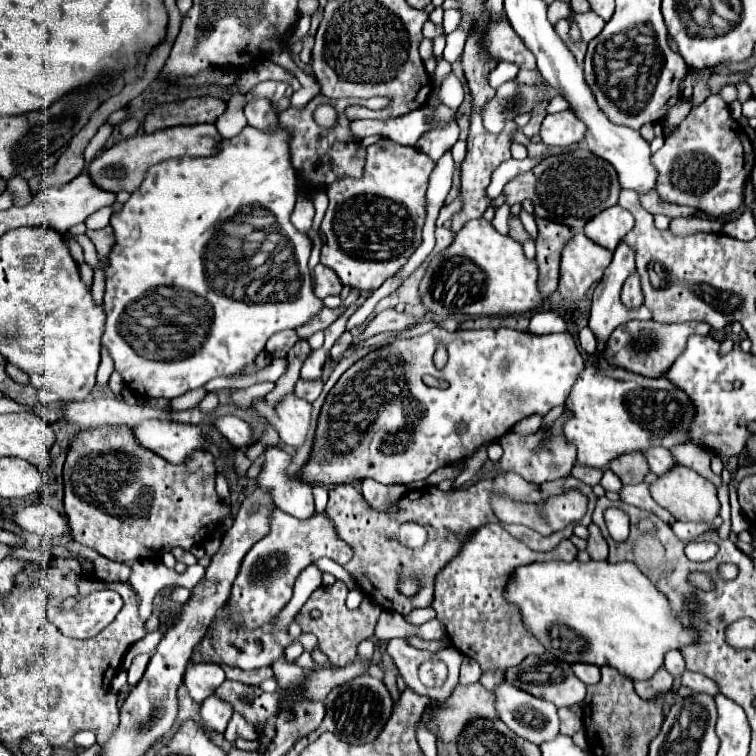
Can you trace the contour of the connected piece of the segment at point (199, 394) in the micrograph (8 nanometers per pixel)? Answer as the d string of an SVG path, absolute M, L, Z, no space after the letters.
M197 388L197 390L193 390L193 392L187 392L187 394L183 394L183 396L177 396L177 398L169 400L169 408L171 408L173 412L191 410L191 408L199 406L199 402L205 398L205 394L207 394L205 388Z

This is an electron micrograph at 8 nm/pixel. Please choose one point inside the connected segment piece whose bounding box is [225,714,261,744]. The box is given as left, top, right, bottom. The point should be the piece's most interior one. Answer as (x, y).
(238, 727)

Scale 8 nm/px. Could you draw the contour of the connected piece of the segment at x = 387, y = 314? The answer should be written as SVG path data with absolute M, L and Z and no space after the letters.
M395 310L379 312L379 314L367 324L367 328L359 334L359 338L353 340L353 344L349 346L349 350L353 350L353 348L359 346L363 340L367 340L367 338L371 338L371 336L375 336L375 334L381 334L381 332L387 332L387 330L391 330L391 332L395 332L395 330L405 330L407 326L413 326L413 324L415 324L413 316L409 316L409 314L405 314L405 312L395 312Z

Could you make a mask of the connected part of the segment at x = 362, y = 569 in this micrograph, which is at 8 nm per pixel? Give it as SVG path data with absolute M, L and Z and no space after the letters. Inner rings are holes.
M499 474L493 480L479 480L477 484L469 486L467 490L439 490L437 486L427 486L421 490L413 490L409 494L405 494L405 498L401 500L401 514L397 516L387 516L381 512L375 512L365 498L361 496L361 492L351 486L351 484L341 484L329 490L329 504L327 504L327 514L335 524L335 530L339 534L341 540L345 540L353 550L355 550L355 558L351 560L345 568L357 578L363 594L367 594L369 598L377 598L377 602L381 604L383 610L395 610L399 614L409 614L415 608L425 608L433 602L433 580L435 574L461 550L463 542L477 532L481 526L489 524L489 522L499 522L499 518L493 514L491 506L489 506L489 498L491 498L491 490L495 492L505 492L509 494L515 502L543 502L543 498L549 498L553 494L557 494L559 490L570 490L578 488L588 498L587 512L581 519L579 524L589 526L592 523L593 508L597 502L597 496L593 494L593 488L571 475L564 480L555 480L555 482L545 482L545 484L529 484L525 482L519 474ZM406 521L417 522L421 526L427 528L429 532L428 550L424 547L418 549L418 554L411 554L411 548L401 546L401 542L397 540L397 524ZM403 578L417 578L419 584L419 592L415 596L403 596L399 592L399 582Z

